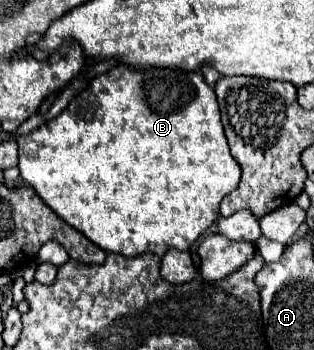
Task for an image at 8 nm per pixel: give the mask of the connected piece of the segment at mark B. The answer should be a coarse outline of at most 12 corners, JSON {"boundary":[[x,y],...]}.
{"boundary":[[116,66],[18,140],[104,252],[188,250],[240,184],[200,72]]}

